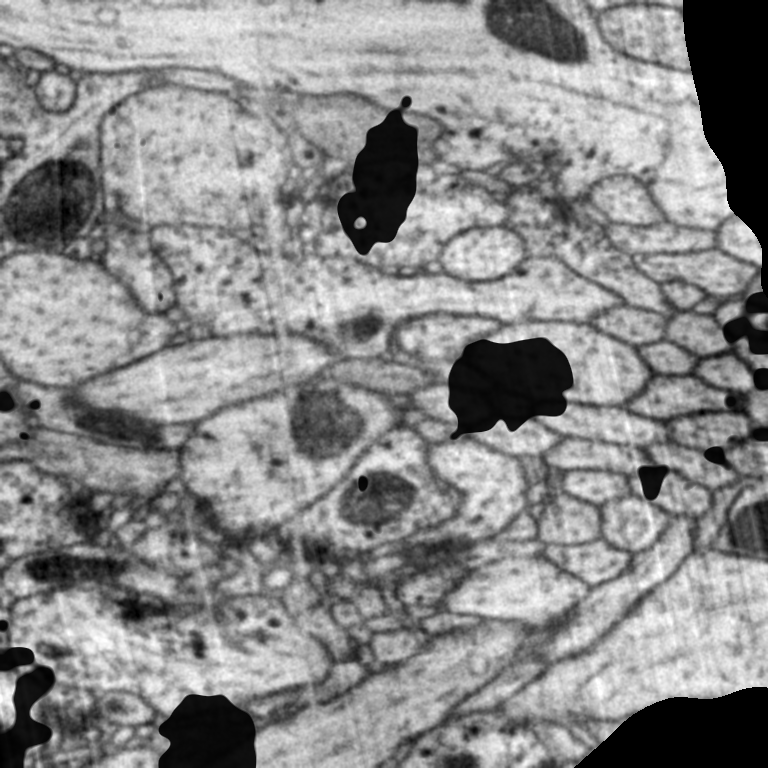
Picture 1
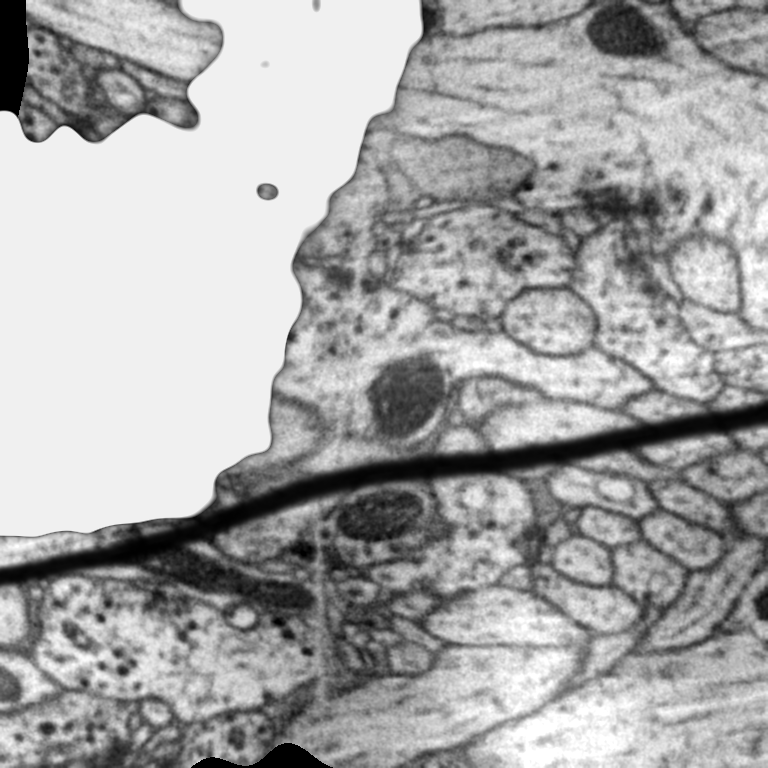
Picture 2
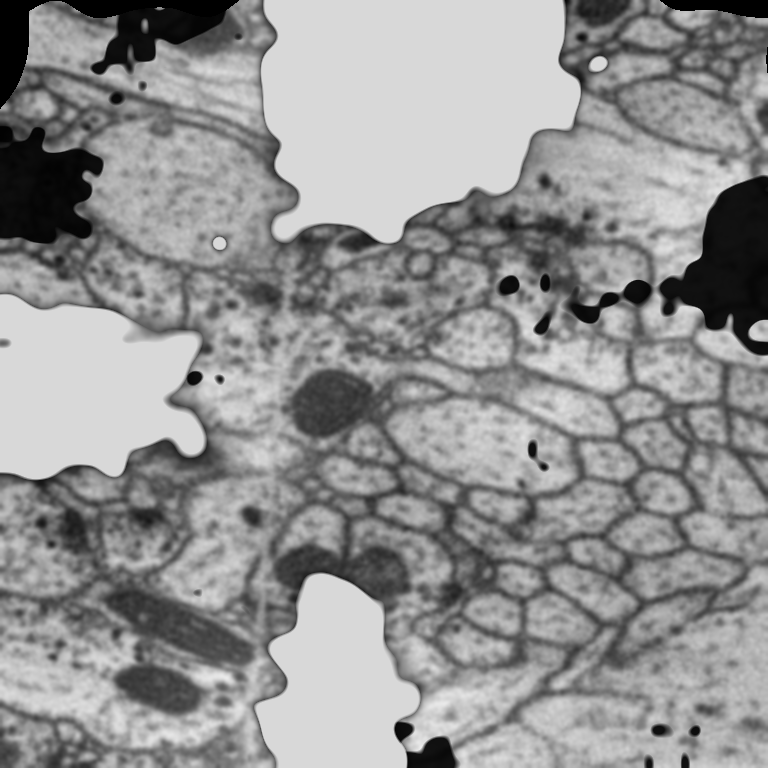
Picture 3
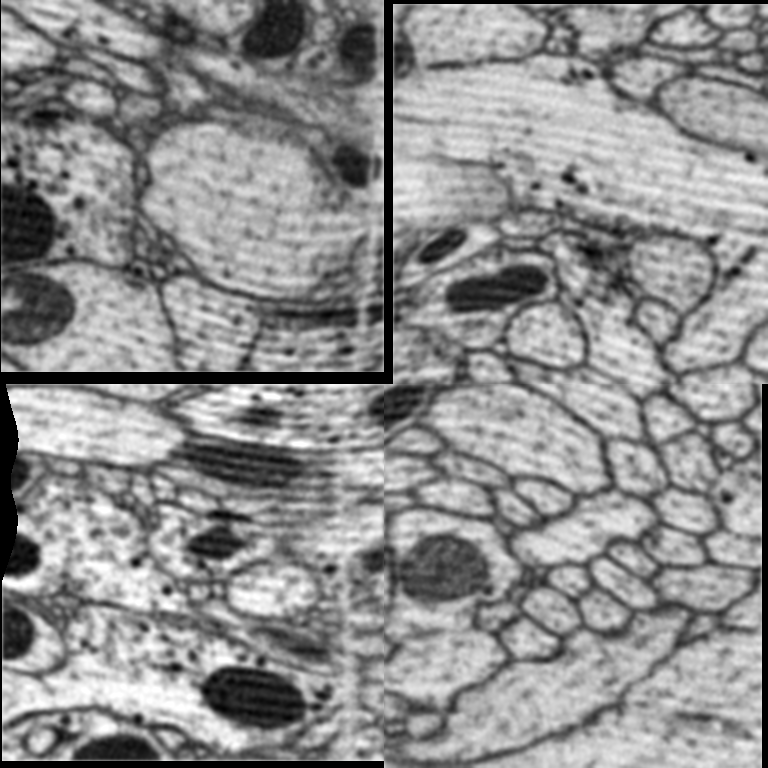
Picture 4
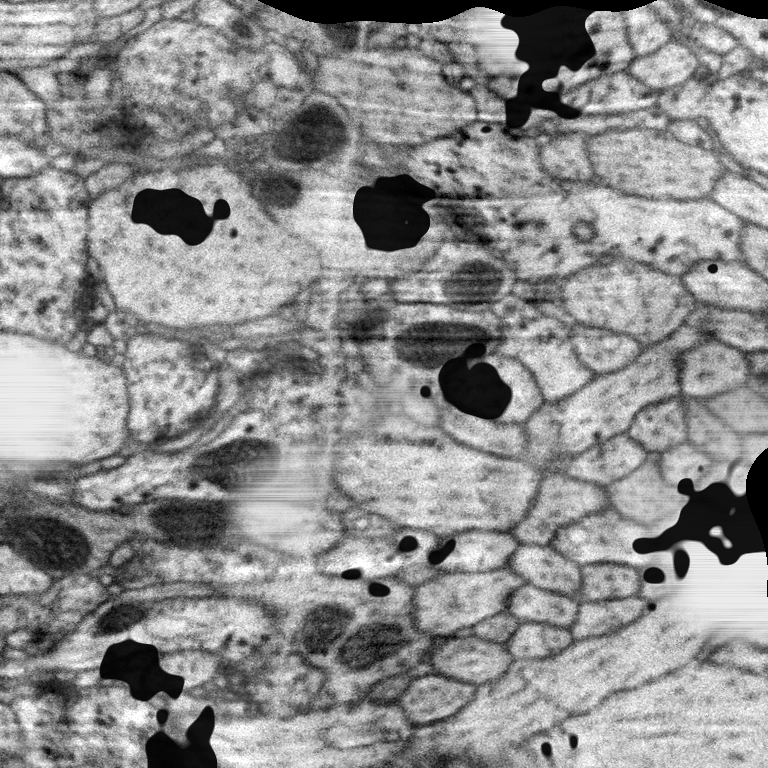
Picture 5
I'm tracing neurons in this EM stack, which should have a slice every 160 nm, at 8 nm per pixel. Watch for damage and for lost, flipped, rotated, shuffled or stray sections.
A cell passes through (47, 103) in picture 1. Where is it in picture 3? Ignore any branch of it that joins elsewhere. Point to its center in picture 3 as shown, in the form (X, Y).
(37, 104)

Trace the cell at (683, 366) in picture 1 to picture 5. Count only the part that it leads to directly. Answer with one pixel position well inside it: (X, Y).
(560, 501)

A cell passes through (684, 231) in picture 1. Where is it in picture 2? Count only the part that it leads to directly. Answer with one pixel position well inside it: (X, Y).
(719, 332)

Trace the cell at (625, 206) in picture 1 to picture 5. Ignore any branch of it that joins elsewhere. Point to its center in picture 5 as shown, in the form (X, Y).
(625, 296)

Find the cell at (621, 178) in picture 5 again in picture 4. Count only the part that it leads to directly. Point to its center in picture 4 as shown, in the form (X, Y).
(719, 112)

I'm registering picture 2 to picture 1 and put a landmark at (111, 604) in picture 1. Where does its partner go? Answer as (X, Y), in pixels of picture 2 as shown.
(145, 598)

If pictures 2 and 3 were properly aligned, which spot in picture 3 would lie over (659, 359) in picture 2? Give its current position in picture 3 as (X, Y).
(586, 358)

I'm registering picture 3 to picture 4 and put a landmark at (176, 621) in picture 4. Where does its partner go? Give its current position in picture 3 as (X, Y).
(88, 616)

